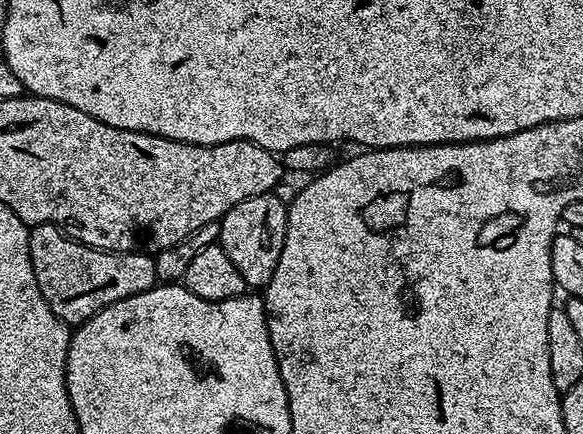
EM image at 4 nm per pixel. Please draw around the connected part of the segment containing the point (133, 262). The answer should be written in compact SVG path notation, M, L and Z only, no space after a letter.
M38 224L29 233L31 266L47 306L64 324L76 326L99 310L158 283L153 256L143 252L104 252L70 238L58 225Z

